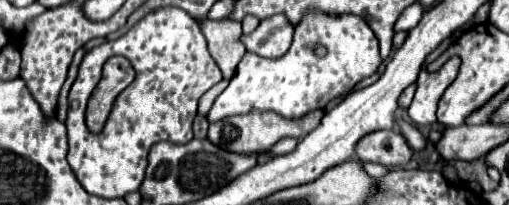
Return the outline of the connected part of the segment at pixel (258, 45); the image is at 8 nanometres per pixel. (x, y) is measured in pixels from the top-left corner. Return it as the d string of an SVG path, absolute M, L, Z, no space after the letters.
M272 16L272 18L266 18L260 22L260 26L248 34L248 36L242 36L242 42L246 46L248 52L254 52L258 56L264 56L264 58L280 58L284 56L289 50L293 40L294 28L292 24L286 20L286 16Z

